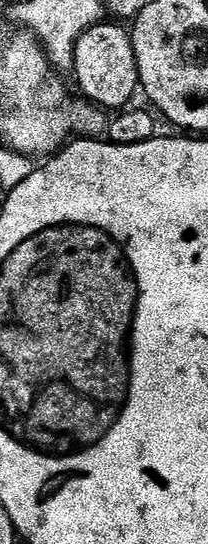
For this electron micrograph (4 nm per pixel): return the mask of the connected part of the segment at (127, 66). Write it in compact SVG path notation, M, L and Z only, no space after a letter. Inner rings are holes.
M99 24L86 30L74 45L72 71L78 77L78 86L83 95L99 108L118 112L129 107L134 93L140 90L137 58L134 55L133 40L126 30L118 26Z

